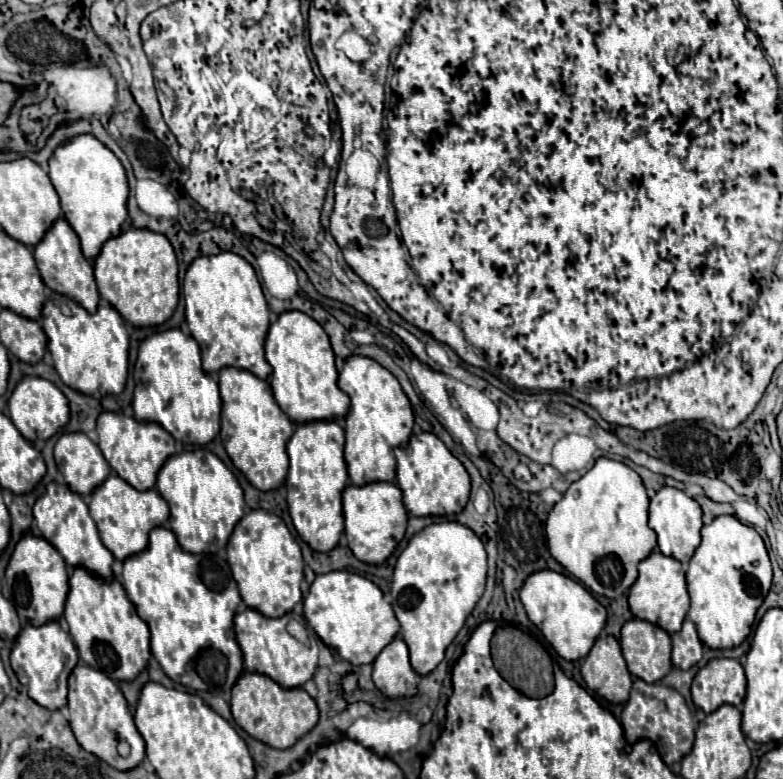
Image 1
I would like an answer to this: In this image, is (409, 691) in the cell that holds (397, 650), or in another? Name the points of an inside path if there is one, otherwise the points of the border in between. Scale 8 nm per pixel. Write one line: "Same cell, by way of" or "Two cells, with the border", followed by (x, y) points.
Same cell, by way of (411, 685)

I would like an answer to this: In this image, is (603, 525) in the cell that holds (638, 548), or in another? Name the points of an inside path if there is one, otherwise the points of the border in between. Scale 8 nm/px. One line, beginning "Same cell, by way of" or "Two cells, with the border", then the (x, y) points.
Same cell, by way of (618, 538)

